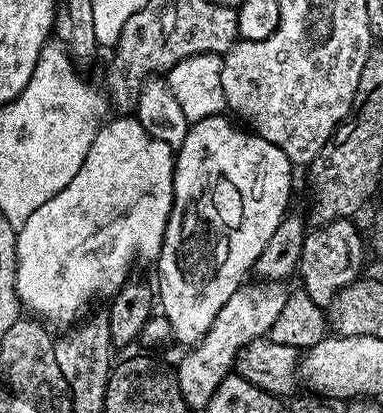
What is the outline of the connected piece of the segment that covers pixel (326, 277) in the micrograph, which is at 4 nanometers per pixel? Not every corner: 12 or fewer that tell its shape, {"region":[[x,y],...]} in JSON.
{"region":[[354,220],[304,236],[298,284],[324,307],[360,280]]}

